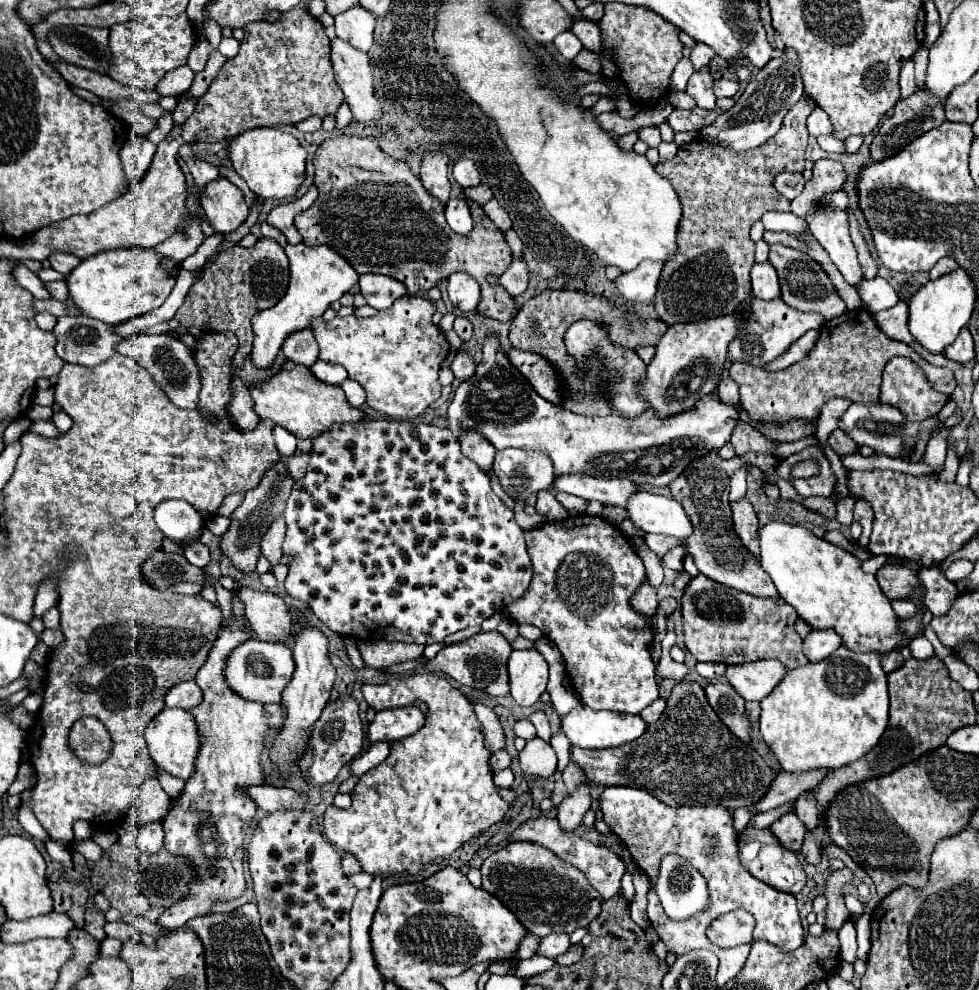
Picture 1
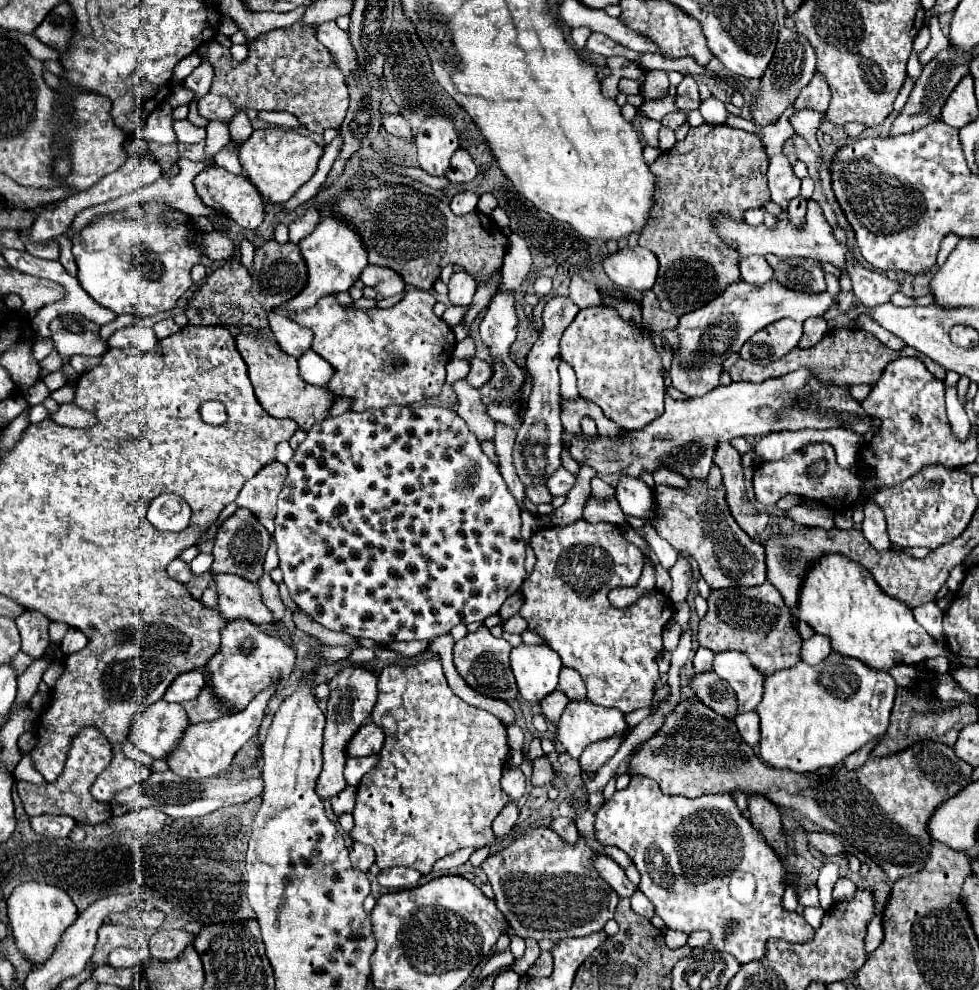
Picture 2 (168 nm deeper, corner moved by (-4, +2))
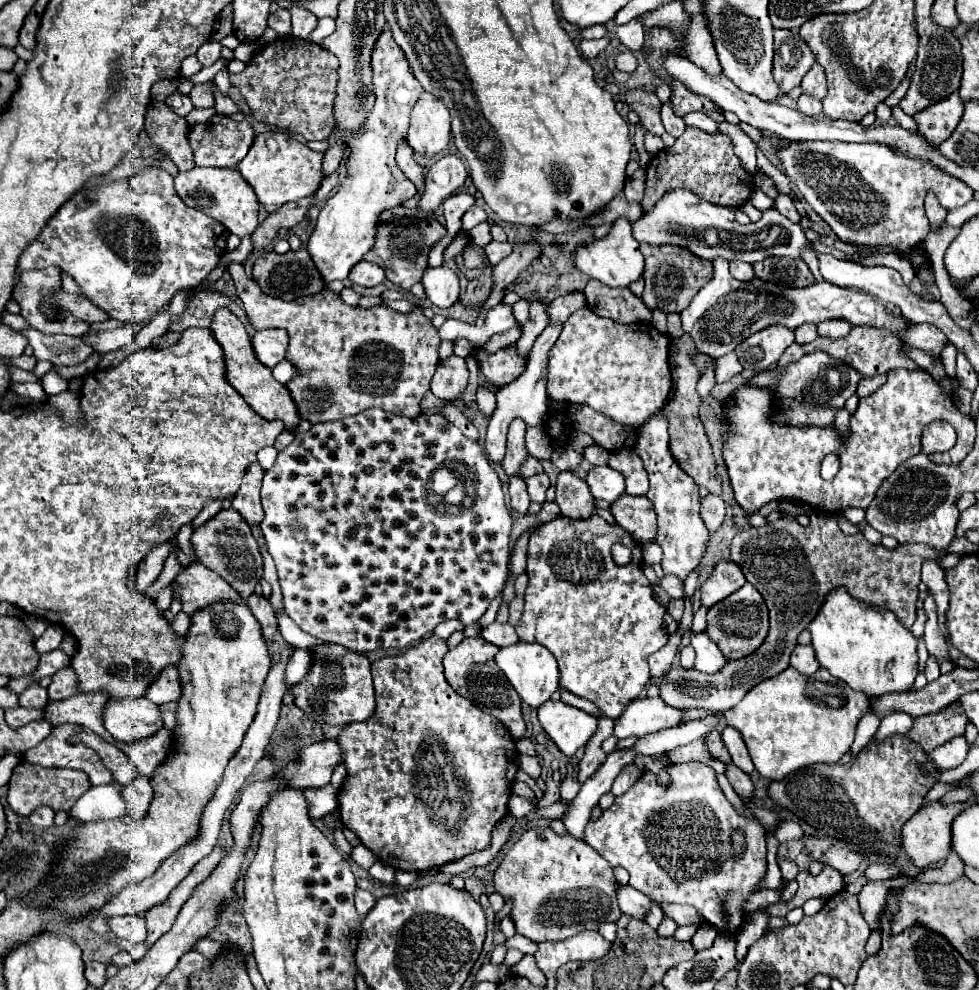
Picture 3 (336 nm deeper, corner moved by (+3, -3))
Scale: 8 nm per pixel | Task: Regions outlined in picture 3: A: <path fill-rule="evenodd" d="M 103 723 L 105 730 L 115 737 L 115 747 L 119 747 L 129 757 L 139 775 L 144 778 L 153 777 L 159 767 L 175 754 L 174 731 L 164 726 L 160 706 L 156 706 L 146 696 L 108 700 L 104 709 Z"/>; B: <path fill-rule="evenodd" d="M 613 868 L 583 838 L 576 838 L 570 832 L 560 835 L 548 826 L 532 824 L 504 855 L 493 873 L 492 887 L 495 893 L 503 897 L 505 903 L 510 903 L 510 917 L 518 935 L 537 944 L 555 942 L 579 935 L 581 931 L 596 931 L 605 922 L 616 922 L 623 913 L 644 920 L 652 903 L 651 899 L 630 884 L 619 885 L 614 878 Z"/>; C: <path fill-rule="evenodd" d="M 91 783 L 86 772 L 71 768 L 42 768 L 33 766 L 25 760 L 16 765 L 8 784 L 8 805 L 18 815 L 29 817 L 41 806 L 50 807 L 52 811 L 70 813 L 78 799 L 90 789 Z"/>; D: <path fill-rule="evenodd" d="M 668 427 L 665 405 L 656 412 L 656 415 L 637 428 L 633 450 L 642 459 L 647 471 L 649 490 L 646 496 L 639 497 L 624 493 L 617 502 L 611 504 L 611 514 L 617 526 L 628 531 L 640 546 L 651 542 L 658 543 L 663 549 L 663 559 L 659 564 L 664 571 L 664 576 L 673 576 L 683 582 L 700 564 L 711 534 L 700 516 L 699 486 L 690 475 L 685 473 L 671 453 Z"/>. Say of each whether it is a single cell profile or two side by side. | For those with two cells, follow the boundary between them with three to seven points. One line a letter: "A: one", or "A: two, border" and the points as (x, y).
A: two, border (163, 726), (149, 737), (142, 738), (139, 741), (116, 741)
B: two, border (618, 883), (615, 886), (615, 894), (617, 904), (622, 913)
C: one
D: two, border (644, 496), (653, 505), (657, 517), (657, 532), (653, 539), (654, 541)

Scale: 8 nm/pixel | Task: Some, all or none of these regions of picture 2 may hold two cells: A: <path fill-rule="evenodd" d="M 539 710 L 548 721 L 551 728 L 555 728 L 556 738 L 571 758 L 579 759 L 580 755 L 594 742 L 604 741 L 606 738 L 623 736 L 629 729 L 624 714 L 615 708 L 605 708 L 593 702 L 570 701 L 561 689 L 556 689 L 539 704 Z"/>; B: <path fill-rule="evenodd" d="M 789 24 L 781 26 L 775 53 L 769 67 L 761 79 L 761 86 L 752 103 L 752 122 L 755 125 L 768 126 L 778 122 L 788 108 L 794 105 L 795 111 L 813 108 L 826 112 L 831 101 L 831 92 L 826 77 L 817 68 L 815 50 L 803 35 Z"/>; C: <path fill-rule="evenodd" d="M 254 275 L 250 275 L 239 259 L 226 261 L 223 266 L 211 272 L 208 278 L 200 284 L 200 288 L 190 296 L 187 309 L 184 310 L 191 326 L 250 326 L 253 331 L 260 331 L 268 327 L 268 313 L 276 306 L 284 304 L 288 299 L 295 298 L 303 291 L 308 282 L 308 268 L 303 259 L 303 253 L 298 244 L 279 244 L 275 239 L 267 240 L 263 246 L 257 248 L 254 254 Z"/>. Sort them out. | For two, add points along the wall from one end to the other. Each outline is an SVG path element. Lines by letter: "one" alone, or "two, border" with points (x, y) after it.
A: two, border (570, 701), (563, 708), (555, 727)
B: two, border (817, 68), (809, 81), (798, 92), (794, 104)
C: one

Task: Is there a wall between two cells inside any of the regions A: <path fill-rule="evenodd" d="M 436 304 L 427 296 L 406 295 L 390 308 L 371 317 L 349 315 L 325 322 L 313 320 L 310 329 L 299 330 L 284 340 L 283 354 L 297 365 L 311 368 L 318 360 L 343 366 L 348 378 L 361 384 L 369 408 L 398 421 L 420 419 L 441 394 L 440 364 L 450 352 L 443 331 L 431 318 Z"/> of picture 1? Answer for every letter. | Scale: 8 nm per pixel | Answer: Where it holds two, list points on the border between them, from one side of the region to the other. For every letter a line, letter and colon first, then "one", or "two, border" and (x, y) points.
A: two, border (309, 330), (314, 334), (314, 338), (318, 343), (318, 356), (320, 358)

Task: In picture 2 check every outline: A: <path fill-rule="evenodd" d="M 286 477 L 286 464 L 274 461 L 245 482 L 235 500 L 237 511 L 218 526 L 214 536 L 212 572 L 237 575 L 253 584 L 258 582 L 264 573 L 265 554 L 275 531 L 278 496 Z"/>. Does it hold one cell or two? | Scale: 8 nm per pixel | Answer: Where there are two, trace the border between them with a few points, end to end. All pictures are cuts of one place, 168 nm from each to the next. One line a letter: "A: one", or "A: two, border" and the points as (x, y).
A: two, border (238, 507), (246, 507), (271, 535)

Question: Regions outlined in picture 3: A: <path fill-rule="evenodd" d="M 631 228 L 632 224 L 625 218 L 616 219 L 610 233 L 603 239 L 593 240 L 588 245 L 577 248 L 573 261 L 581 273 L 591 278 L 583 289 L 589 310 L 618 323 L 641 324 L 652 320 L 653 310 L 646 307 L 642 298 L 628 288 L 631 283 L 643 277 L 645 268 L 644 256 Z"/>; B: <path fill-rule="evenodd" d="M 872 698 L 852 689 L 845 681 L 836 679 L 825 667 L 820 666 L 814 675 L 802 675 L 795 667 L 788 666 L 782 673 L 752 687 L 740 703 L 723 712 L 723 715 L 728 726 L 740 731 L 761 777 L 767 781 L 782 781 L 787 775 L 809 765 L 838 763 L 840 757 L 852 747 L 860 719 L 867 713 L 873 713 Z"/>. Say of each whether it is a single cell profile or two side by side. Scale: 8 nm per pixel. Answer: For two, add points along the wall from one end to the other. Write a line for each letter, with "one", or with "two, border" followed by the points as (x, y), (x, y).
A: two, border (591, 278), (596, 278), (610, 287), (627, 288)
B: one

